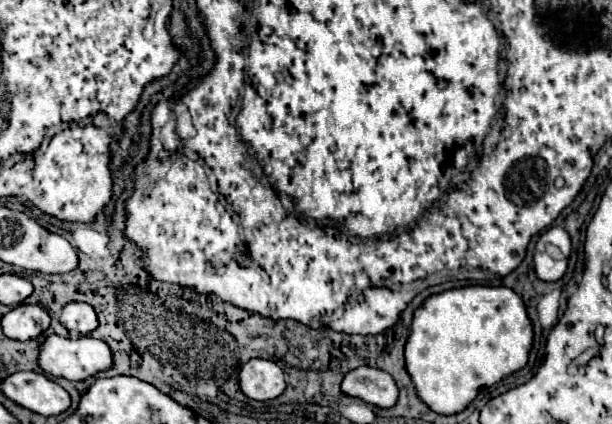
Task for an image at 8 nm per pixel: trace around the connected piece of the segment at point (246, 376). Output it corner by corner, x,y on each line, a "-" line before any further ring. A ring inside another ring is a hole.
252,358
240,368
240,390
252,400
272,400
286,388
282,368
264,358

